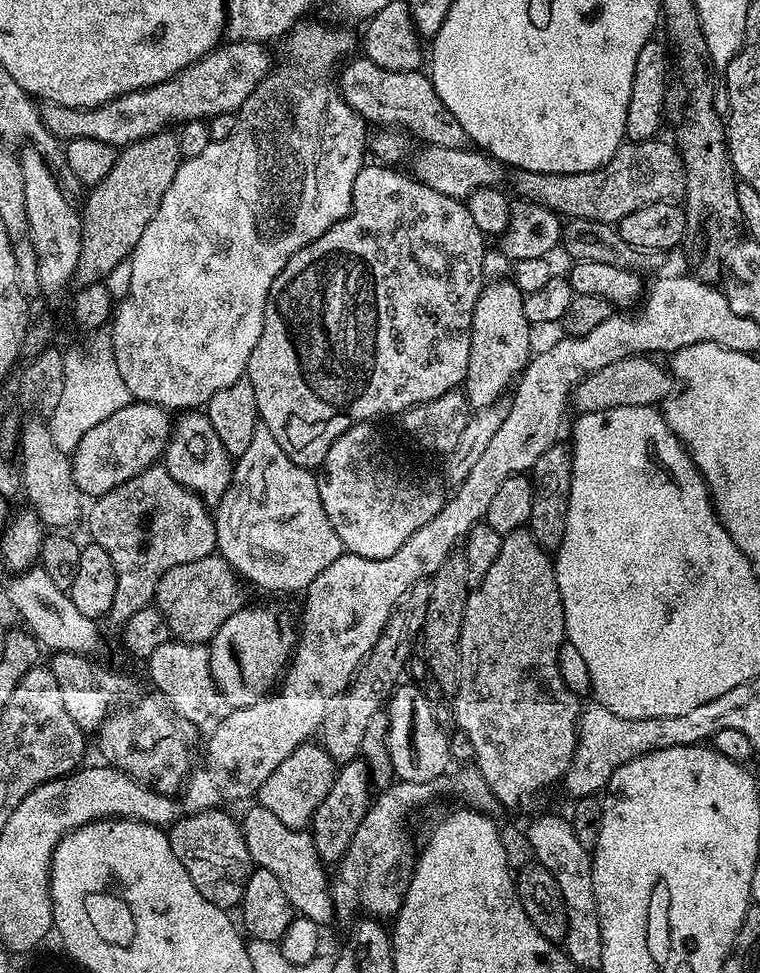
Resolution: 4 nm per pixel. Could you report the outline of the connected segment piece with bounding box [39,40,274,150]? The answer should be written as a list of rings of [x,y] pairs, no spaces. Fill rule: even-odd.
[[[234,40],[221,43],[203,56],[198,62],[186,66],[172,79],[156,84],[152,88],[143,88],[141,92],[131,92],[114,98],[96,108],[63,108],[61,104],[45,103],[39,109],[42,122],[46,130],[60,142],[67,142],[74,138],[96,138],[98,142],[106,142],[117,150],[125,148],[127,144],[138,142],[142,138],[150,138],[154,134],[171,129],[172,124],[183,125],[189,120],[207,121],[209,118],[227,112],[239,113],[240,108],[254,94],[254,90],[268,76],[274,67],[272,56],[267,52],[264,44],[255,44],[249,40]]]

